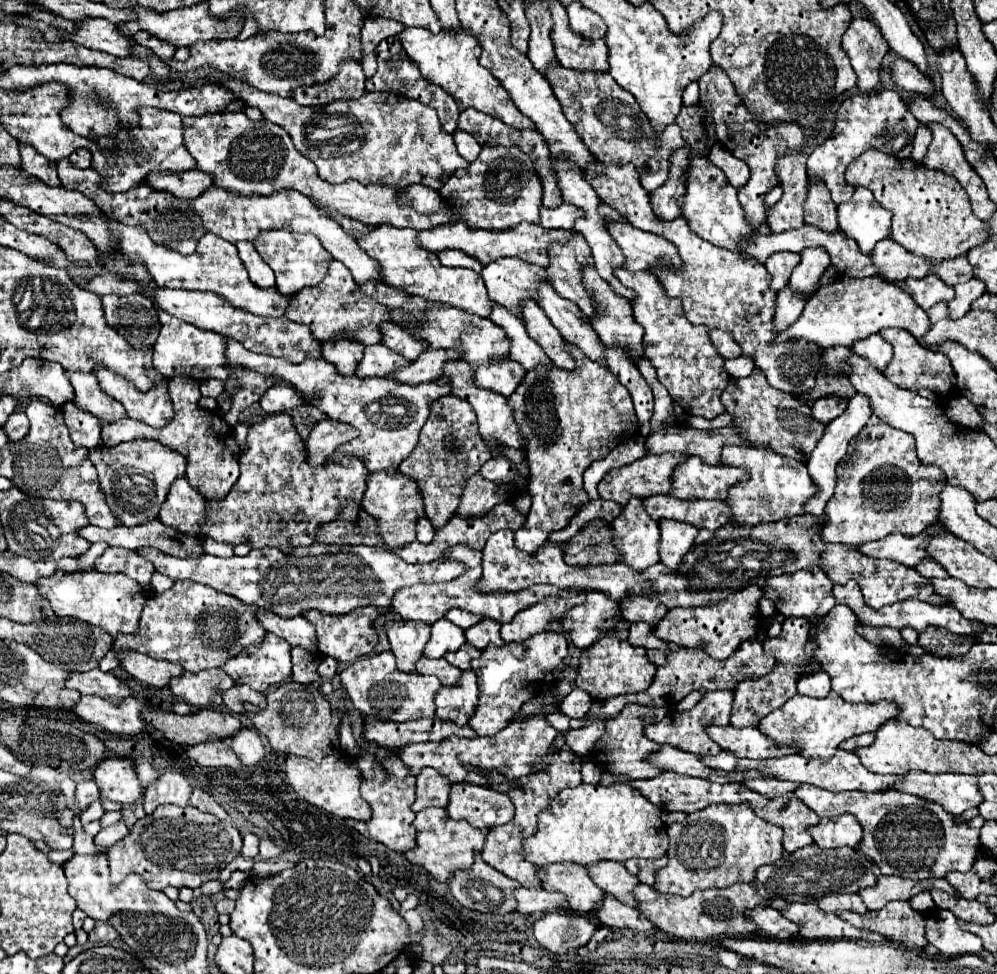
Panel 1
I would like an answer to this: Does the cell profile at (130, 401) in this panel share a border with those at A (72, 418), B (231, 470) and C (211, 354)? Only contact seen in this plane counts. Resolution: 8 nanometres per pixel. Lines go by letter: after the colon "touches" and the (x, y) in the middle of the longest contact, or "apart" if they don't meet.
A: apart
B: touches (171, 417)
C: touches (160, 373)

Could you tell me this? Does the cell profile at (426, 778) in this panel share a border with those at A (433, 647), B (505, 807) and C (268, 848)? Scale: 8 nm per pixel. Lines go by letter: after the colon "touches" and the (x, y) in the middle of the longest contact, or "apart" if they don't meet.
A: apart
B: touches (448, 795)
C: apart

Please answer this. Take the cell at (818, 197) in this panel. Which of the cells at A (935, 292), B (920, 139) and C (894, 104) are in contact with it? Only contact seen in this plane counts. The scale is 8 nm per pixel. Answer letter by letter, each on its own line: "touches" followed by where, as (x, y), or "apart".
A: apart
B: apart
C: touches (826, 189)

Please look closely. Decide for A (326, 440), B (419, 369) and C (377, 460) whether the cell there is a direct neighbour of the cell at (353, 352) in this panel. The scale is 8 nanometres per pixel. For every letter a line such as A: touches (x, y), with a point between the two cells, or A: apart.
A: apart
B: apart
C: touches (336, 368)

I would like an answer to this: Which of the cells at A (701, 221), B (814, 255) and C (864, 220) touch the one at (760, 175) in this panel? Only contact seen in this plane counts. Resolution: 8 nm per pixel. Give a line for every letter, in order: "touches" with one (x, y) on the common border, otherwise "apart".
A: touches (744, 212)
B: apart
C: apart

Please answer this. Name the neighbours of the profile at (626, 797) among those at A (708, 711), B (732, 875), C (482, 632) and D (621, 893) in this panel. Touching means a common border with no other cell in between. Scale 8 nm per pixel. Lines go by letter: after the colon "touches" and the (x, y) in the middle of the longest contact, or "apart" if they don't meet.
A: apart
B: touches (668, 840)
C: apart
D: touches (605, 859)

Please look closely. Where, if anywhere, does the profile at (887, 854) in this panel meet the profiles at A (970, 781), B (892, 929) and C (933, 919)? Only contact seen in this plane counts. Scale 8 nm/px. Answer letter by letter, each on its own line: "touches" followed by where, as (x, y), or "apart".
A: touches (926, 799)
B: apart
C: apart

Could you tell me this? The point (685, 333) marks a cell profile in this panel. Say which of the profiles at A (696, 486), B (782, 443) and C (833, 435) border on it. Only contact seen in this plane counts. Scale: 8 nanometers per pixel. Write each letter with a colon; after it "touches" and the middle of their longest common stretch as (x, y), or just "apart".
A: apart
B: touches (722, 394)
C: apart

